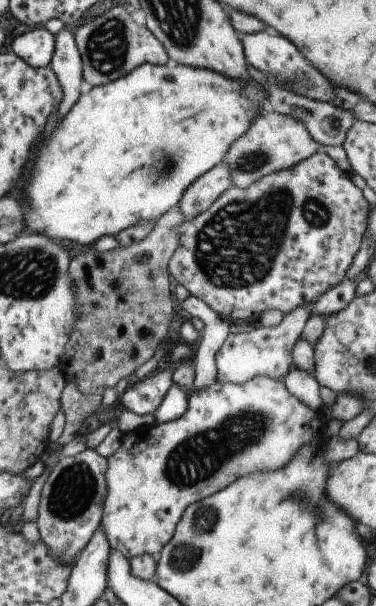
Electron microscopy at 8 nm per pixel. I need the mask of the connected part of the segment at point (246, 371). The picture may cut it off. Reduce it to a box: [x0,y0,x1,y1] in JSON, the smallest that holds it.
[214,300,316,384]

